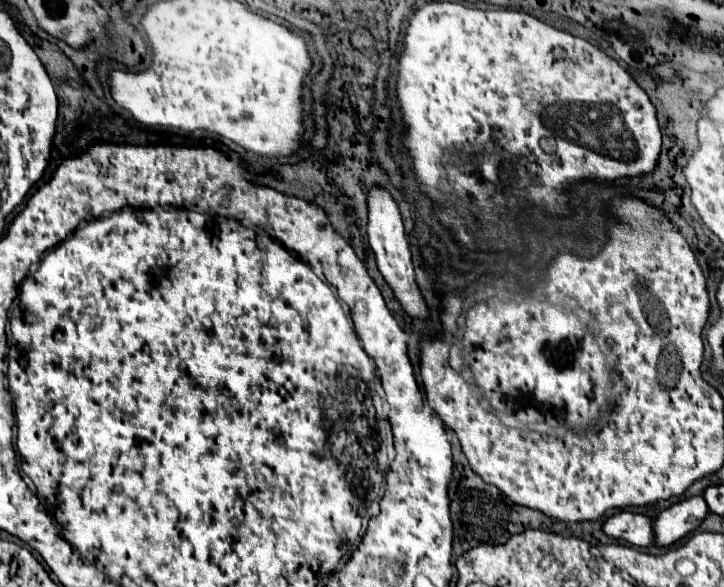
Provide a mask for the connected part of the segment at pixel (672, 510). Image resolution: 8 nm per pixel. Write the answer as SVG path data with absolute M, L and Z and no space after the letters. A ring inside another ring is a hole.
M692 496L672 504L656 516L656 546L670 546L672 542L694 532L708 516L708 504L704 496Z

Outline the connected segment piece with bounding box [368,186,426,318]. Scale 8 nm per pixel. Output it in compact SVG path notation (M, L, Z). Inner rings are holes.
M372 186L368 192L368 240L370 240L370 248L376 254L376 264L378 264L380 274L392 286L394 296L400 300L404 310L414 318L426 318L426 304L424 304L424 298L414 280L412 256L408 250L410 246L408 246L408 240L404 234L402 216L400 216L396 200L382 186ZM390 200L392 200L392 204L390 204Z

